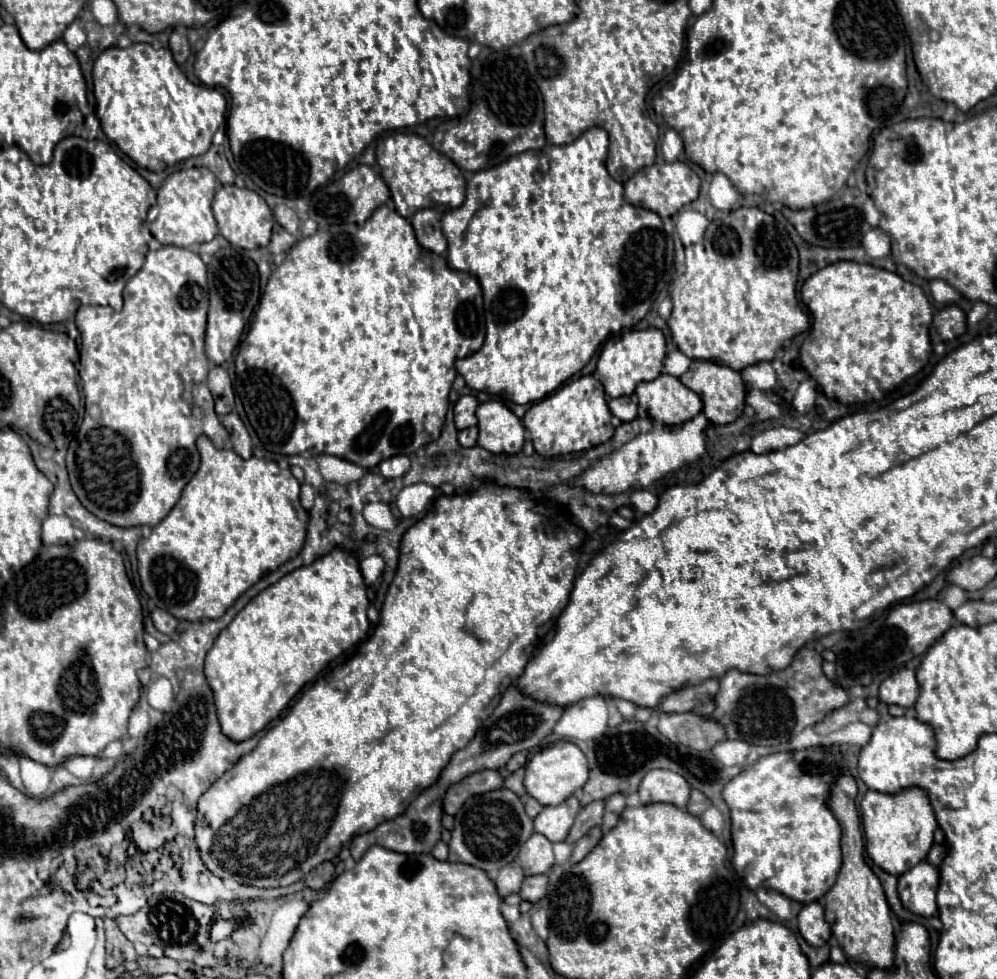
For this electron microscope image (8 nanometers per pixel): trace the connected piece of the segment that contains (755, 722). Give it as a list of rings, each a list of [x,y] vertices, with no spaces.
[[[802,647],[790,667],[768,675],[750,675],[738,669],[726,671],[720,679],[720,689],[714,695],[714,711],[710,721],[726,729],[726,739],[742,739],[752,745],[788,743],[804,727],[810,727],[826,717],[826,713],[842,707],[848,701],[842,687],[830,687],[830,679],[822,671],[822,655]]]

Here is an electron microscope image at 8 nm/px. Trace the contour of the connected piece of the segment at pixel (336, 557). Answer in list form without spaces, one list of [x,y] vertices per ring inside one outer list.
[[[332,551],[312,565],[284,575],[276,585],[258,593],[232,623],[220,631],[206,655],[204,675],[214,693],[220,731],[234,743],[240,743],[274,721],[300,691],[317,679],[332,659],[368,637],[370,623],[366,609],[368,597],[358,561],[346,555],[346,551]]]

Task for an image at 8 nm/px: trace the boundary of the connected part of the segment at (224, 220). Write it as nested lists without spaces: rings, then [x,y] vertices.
[[[222,185],[218,187],[216,197],[212,201],[212,211],[222,237],[230,241],[230,245],[238,249],[256,249],[268,245],[272,225],[274,225],[274,215],[258,193],[250,189],[240,189],[236,185]]]

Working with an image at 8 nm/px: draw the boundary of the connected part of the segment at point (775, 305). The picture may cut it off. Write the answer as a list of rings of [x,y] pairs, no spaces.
[[[714,205],[710,207],[708,213],[702,213],[706,219],[708,219],[708,229],[704,231],[702,239],[694,245],[684,245],[681,242],[678,233],[676,233],[676,217],[678,214],[672,217],[675,232],[673,234],[674,242],[674,260],[693,260],[697,258],[696,266],[698,267],[684,267],[685,261],[674,261],[674,277],[670,284],[670,298],[674,303],[674,309],[672,309],[672,315],[667,320],[667,325],[670,331],[672,331],[672,339],[676,343],[676,347],[688,357],[688,359],[700,359],[700,361],[722,361],[722,365],[728,365],[730,369],[734,371],[742,371],[744,367],[750,367],[750,365],[756,365],[760,361],[772,361],[776,351],[784,345],[784,341],[804,333],[810,329],[810,319],[800,307],[798,307],[798,299],[796,299],[796,281],[798,281],[798,251],[796,251],[796,245],[794,241],[788,237],[786,229],[768,213],[760,211],[758,207],[740,207],[729,211],[729,209],[716,209]]]

